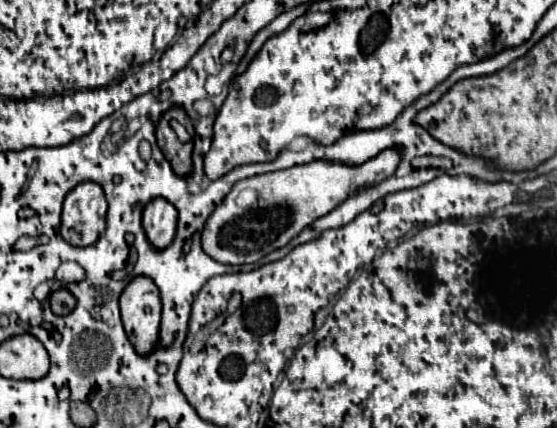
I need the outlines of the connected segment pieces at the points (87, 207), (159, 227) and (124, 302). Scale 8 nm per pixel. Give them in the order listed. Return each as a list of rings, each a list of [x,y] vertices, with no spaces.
[[[82,182],[64,198],[60,235],[72,246],[94,244],[106,228],[106,198],[96,182]]]
[[[154,198],[144,206],[142,228],[154,248],[166,248],[172,242],[176,234],[176,218],[176,208],[164,198]]]
[[[136,276],[120,296],[122,322],[136,352],[148,354],[158,342],[160,290],[148,276]]]

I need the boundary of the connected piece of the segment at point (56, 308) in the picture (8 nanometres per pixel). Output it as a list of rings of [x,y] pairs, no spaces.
[[[58,288],[56,292],[50,294],[50,306],[52,306],[52,312],[56,316],[66,316],[74,310],[76,298],[66,288]]]

